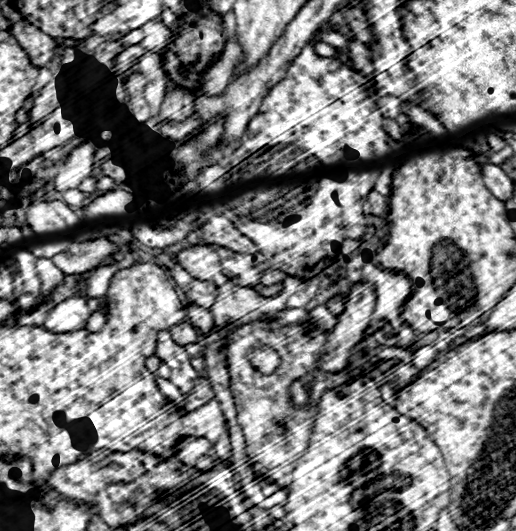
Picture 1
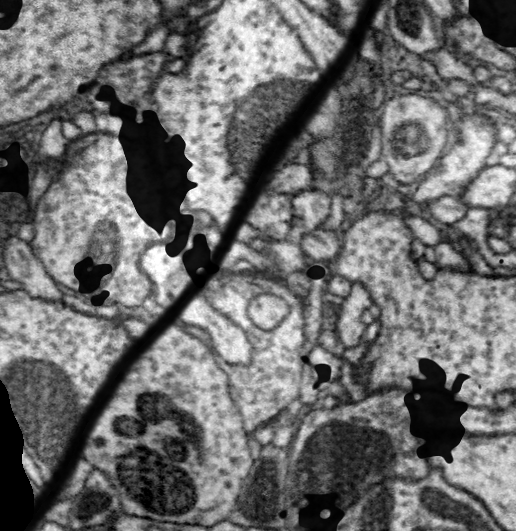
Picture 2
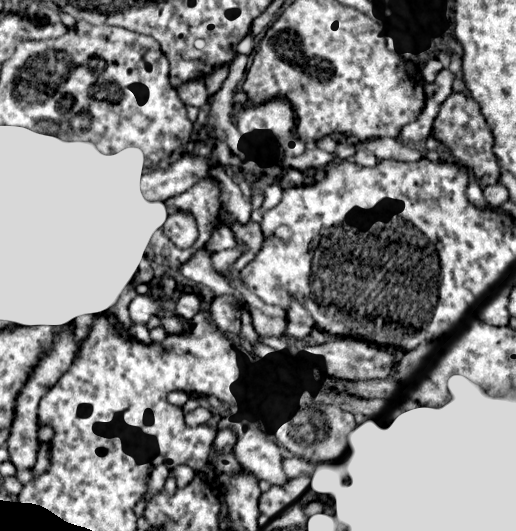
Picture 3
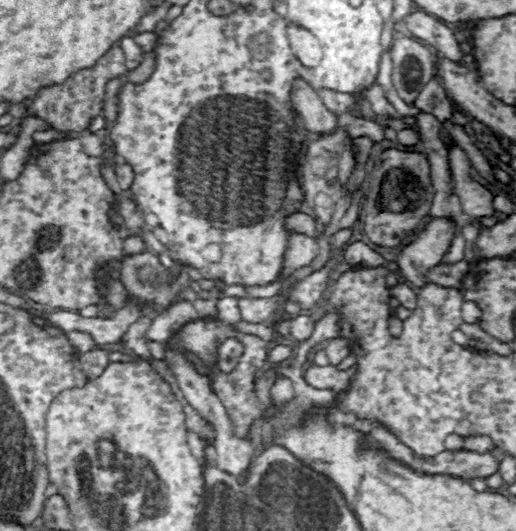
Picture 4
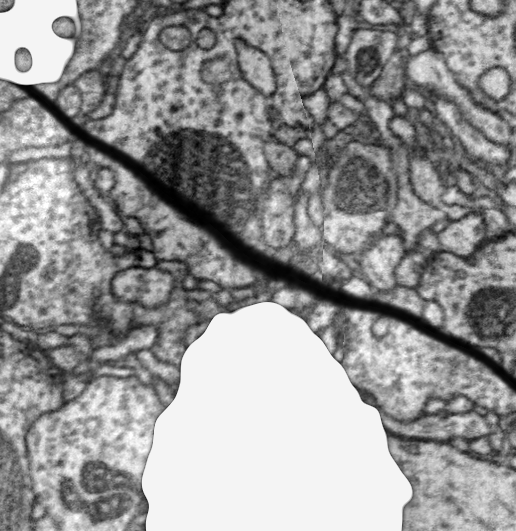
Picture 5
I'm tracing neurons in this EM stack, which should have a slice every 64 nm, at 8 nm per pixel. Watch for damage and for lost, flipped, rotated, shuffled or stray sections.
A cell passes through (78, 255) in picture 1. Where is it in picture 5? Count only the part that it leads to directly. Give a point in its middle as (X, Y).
(408, 274)

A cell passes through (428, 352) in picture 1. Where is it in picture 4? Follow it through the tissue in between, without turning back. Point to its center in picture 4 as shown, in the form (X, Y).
(83, 342)

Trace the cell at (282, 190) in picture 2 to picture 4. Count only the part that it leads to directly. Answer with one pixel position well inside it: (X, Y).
(302, 223)

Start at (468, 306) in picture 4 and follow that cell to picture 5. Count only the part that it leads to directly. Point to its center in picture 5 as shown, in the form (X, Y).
(433, 312)

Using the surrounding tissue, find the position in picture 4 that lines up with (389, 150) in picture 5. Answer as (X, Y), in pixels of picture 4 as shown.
(432, 157)

